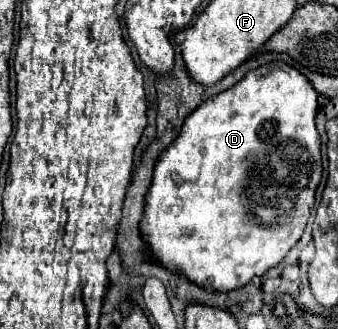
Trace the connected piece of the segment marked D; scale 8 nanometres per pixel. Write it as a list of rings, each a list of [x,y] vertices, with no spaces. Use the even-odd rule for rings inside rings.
[[[273,61],[269,65],[263,65],[255,71],[249,71],[245,75],[245,79],[241,79],[239,83],[235,83],[235,87],[229,87],[227,91],[215,95],[215,99],[207,99],[207,103],[203,103],[203,107],[197,107],[183,123],[183,129],[179,133],[179,137],[161,153],[161,157],[155,163],[155,171],[153,171],[153,183],[151,189],[147,193],[147,201],[145,201],[145,217],[141,221],[141,233],[143,239],[147,243],[147,253],[153,255],[159,263],[163,263],[165,267],[183,273],[189,281],[197,283],[199,287],[205,287],[209,291],[233,291],[239,289],[243,285],[247,285],[253,277],[263,275],[267,269],[279,265],[283,261],[283,257],[293,249],[293,245],[299,241],[299,237],[303,235],[303,229],[307,225],[313,201],[315,201],[315,191],[317,185],[321,183],[321,141],[319,141],[319,133],[315,127],[315,115],[319,109],[319,95],[313,87],[313,83],[309,79],[305,79],[305,75],[301,71],[297,71],[295,67],[283,63],[283,61]],[[279,197],[281,203],[281,229],[273,227],[265,227],[265,225],[257,225],[253,223],[255,213],[259,207],[263,205],[273,205],[271,201]]]

